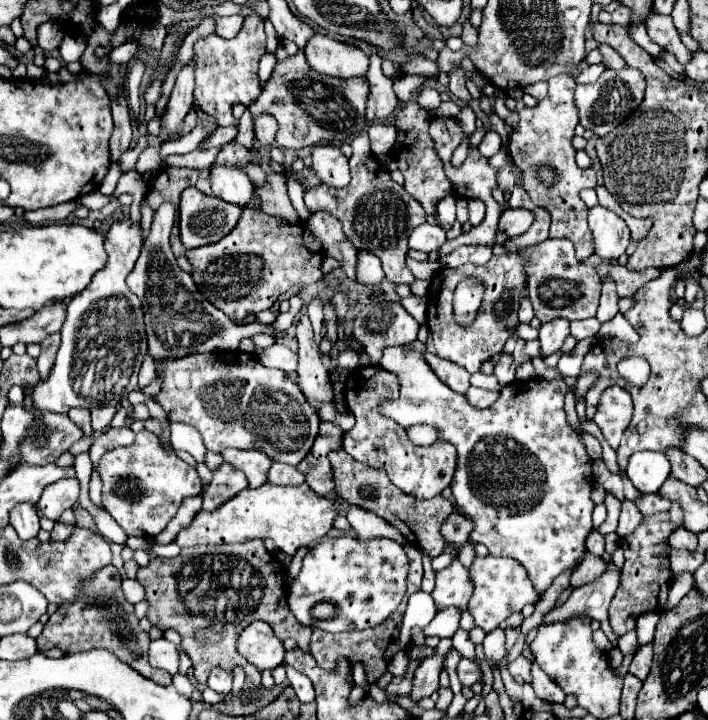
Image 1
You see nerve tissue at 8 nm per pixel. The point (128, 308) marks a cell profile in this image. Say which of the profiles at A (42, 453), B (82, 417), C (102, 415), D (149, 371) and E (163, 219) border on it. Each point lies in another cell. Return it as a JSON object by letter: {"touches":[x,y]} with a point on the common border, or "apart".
{"A":{"touches":[53,412]},"B":{"touches":[78,406]},"C":{"touches":[102,404]},"D":{"touches":[138,371]},"E":{"touches":[138,298]}}

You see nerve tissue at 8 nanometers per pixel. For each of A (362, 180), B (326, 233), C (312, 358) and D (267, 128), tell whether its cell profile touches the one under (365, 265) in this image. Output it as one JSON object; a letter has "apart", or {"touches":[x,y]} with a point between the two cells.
{"A":{"touches":[378,258]},"B":{"touches":[356,266]},"C":"apart","D":"apart"}

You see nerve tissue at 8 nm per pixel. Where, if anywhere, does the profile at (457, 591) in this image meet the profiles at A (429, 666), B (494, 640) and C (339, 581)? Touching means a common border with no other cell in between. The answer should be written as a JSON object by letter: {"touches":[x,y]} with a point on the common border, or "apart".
{"A":"apart","B":"apart","C":"apart"}

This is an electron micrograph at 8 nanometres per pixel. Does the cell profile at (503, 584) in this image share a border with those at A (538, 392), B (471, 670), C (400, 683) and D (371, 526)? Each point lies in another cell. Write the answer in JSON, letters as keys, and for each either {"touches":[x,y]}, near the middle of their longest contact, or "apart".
{"A":{"touches":[523,567]},"B":"apart","C":"apart","D":"apart"}

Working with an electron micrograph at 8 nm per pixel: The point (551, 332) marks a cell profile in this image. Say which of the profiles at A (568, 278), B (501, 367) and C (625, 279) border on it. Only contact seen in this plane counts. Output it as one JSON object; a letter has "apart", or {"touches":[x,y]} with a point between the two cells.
{"A":{"touches":[557,317]},"B":"apart","C":"apart"}

